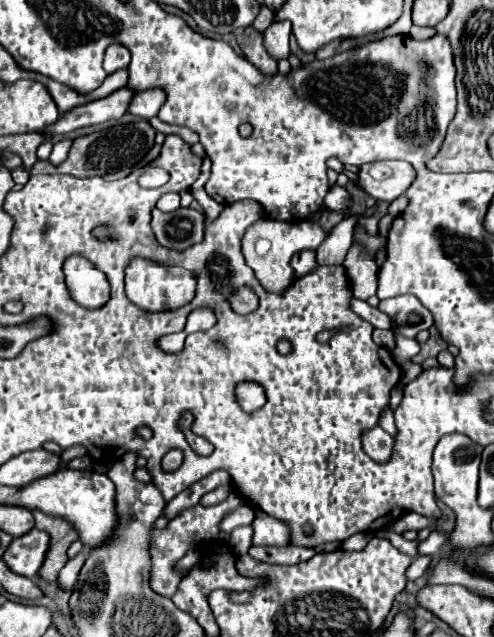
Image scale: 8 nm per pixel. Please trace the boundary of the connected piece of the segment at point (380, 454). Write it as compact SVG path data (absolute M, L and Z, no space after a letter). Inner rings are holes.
M380 426L370 428L370 432L362 432L362 448L364 452L376 460L376 462L384 462L390 456L392 450L392 436L388 432L384 432Z

